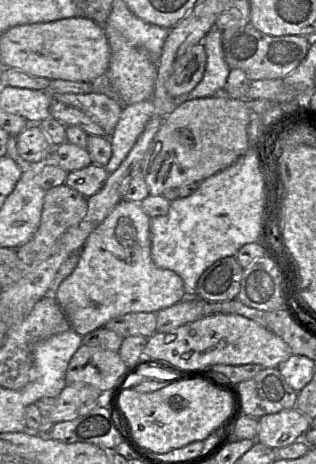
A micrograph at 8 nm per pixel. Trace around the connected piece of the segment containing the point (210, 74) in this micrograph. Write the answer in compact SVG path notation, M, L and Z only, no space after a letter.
M213 26L200 43L204 45L207 56L204 76L189 94L175 98L177 106L185 101L222 93L227 83L231 69L224 58L222 30Z

